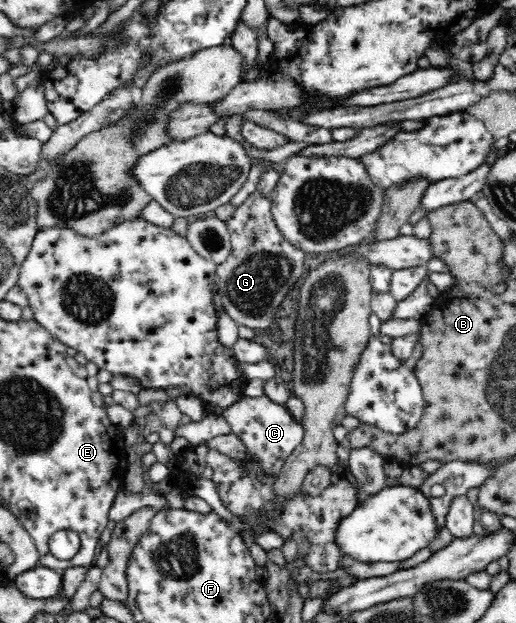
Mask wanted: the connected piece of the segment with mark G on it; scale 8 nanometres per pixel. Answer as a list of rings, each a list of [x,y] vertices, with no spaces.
[[[274,168],[265,171],[256,186],[256,191],[250,194],[240,207],[236,208],[234,215],[226,221],[226,226],[231,238],[230,255],[224,263],[217,265],[216,276],[218,293],[221,297],[225,312],[240,326],[262,329],[272,335],[274,331],[274,315],[280,307],[286,293],[293,288],[294,283],[302,278],[304,265],[310,257],[308,253],[292,246],[276,228],[276,222],[272,218],[272,193],[279,180],[279,172]]]

